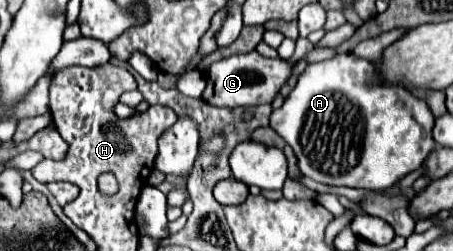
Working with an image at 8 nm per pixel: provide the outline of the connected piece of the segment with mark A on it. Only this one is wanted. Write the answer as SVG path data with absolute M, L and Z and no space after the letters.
M337 54L329 60L309 64L283 106L273 110L271 128L275 128L275 132L293 148L303 176L325 186L387 190L403 176L417 170L433 150L435 140L431 128L435 118L429 106L399 86L367 86L367 78L371 78L373 70L371 62L355 58L353 54Z

